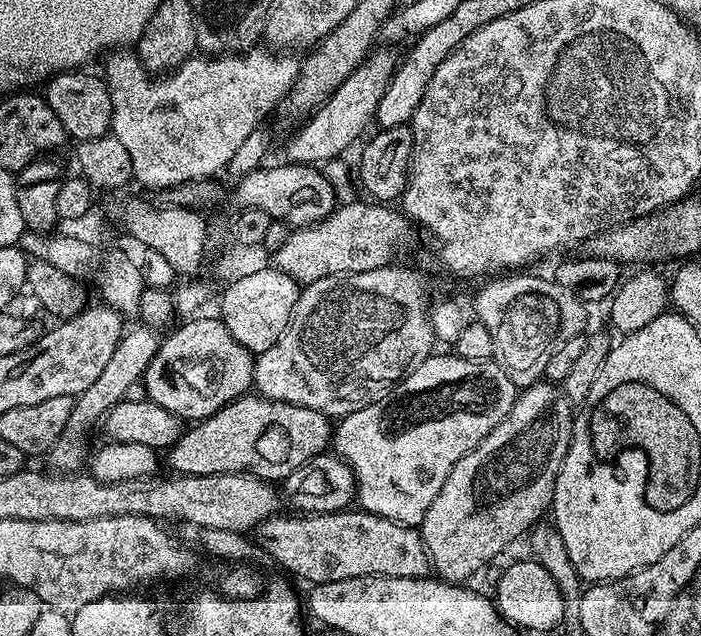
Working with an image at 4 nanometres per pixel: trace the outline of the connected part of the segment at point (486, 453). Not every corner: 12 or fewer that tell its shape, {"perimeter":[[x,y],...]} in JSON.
{"perimeter":[[552,382],[450,470],[418,525],[463,585],[549,511],[572,437]]}

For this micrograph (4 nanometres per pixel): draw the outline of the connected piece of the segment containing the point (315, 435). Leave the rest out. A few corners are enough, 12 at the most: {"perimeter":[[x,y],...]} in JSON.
{"perimeter":[[245,394],[167,453],[182,476],[283,482],[329,447],[329,417]]}

